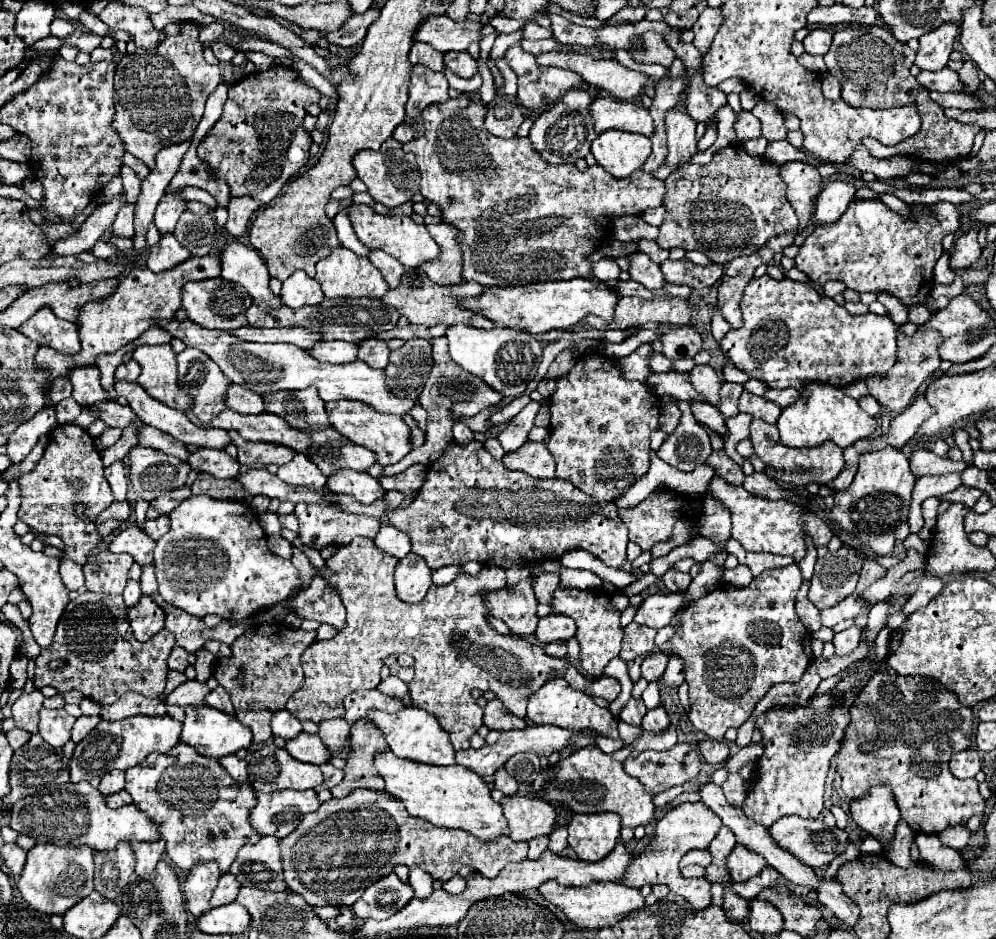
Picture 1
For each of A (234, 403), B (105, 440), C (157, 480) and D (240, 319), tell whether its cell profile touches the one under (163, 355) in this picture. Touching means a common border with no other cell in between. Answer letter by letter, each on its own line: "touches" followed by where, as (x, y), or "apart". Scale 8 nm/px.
A: apart
B: apart
C: apart
D: apart

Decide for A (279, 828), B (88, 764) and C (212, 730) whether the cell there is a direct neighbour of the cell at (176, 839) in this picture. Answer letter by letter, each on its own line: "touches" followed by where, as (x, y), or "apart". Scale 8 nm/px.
A: touches (248, 816)
B: touches (149, 754)
C: touches (197, 751)

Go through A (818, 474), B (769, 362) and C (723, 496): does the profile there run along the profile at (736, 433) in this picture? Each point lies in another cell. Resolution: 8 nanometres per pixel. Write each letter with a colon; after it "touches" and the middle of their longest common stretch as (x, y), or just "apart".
A: touches (749, 427)
B: apart
C: apart

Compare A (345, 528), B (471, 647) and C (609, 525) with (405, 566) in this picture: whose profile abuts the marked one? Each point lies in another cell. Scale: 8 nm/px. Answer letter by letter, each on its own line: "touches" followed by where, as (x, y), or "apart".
A: apart
B: touches (398, 596)
C: touches (423, 558)

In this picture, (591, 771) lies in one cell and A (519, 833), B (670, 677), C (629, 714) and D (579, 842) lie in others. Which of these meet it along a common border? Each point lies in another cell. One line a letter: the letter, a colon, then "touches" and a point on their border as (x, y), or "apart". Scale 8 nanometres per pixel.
A: touches (549, 802)
B: apart
C: apart
D: touches (600, 812)

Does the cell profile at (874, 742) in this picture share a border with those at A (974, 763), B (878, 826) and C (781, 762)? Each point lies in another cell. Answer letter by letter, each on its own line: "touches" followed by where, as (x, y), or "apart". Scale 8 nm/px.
A: touches (949, 767)
B: touches (891, 792)
C: touches (844, 730)

